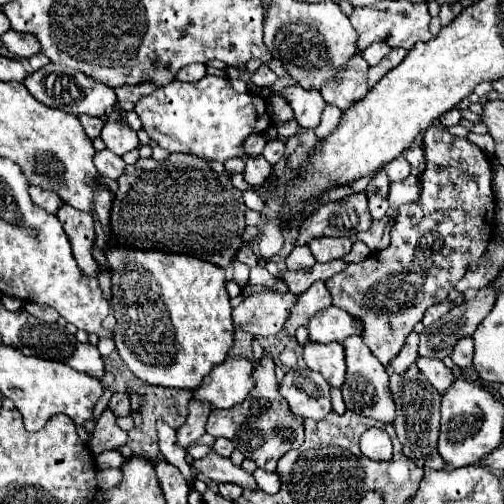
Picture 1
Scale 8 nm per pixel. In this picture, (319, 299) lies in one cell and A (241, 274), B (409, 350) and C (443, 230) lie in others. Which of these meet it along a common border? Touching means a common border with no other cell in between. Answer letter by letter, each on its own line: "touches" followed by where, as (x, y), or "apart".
A: apart
B: apart
C: touches (329, 292)

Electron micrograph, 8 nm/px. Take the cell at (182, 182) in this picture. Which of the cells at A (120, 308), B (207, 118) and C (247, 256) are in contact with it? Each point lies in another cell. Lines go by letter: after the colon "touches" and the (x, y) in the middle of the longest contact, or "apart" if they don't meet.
A: touches (171, 252)
B: touches (192, 155)
C: touches (239, 247)

